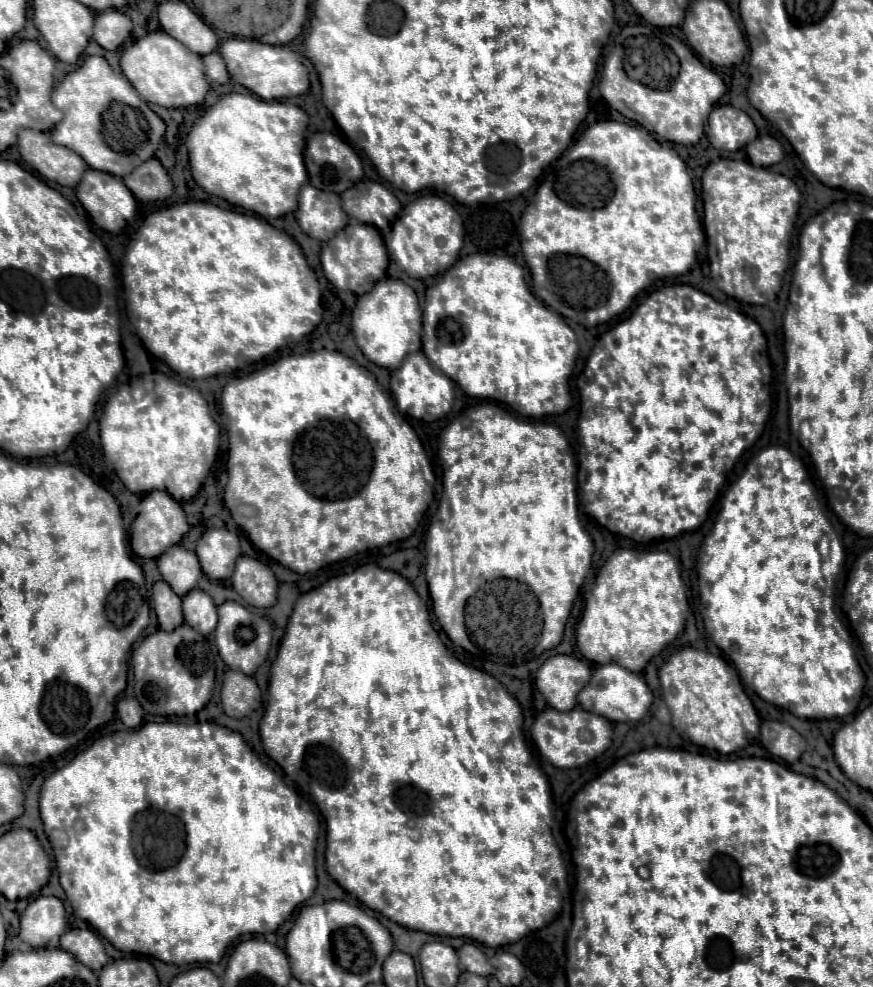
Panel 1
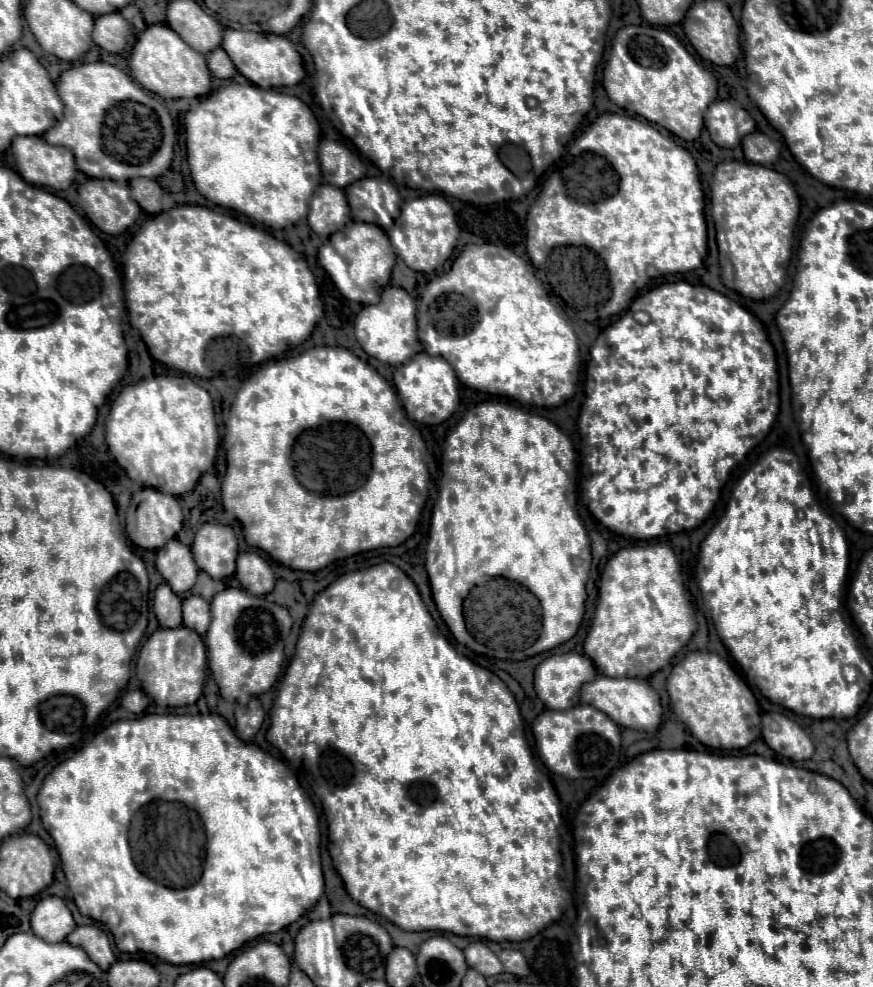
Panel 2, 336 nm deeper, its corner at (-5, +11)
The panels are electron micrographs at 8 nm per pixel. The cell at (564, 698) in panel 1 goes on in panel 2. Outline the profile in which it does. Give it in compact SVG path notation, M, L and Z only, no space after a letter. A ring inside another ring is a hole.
M575 651L551 655L545 661L541 661L535 669L535 691L537 697L545 703L549 709L569 709L579 703L579 689L583 683L593 681L597 677L597 669L591 663L587 655L579 655Z

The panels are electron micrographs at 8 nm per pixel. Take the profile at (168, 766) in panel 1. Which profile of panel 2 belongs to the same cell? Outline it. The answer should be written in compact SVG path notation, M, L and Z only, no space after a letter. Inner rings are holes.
M209 713L209 731L205 731L205 723L201 723L201 715L143 715L141 719L116 721L97 733L93 741L89 741L71 759L57 765L45 777L43 787L37 795L37 801L41 807L43 827L49 831L49 835L55 841L55 847L59 851L63 871L65 871L75 905L79 907L81 915L103 923L113 933L115 945L123 953L137 953L137 951L153 953L161 961L173 963L173 965L193 965L193 963L203 963L203 961L211 961L211 959L223 959L225 955L239 949L247 941L253 941L253 939L267 935L267 933L277 933L277 931L285 929L287 925L295 923L307 909L311 909L319 901L319 897L325 891L321 857L319 857L318 816L311 799L307 797L300 783L297 783L297 777L291 773L291 769L283 761L271 757L255 743L253 745L243 743L233 733L233 729L227 725L227 721L217 713ZM151 799L159 799L159 833L161 833L161 837L165 837L165 853L159 853L159 875L155 875L157 883L151 881L138 870L133 861L128 841L131 817L141 809L141 805L149 803ZM191 847L197 847L197 851L201 851L202 876L201 871L189 871ZM159 883L169 883L169 887L173 887L173 883L177 883L177 887L185 888L169 889Z

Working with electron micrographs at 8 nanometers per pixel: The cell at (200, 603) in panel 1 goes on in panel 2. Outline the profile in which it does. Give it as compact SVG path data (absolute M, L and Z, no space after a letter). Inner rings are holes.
M191 595L183 601L183 625L199 635L205 635L209 627L209 603L203 597Z

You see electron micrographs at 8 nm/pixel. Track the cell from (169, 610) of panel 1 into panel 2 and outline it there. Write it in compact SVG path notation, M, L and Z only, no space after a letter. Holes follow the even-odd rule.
M161 583L155 591L153 599L153 613L157 615L157 621L161 627L181 627L181 599L169 591L167 583Z

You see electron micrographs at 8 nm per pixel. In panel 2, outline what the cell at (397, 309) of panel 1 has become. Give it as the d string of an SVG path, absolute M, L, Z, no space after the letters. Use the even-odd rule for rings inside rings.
M385 287L381 293L381 301L377 305L367 305L359 311L355 317L355 337L363 351L369 357L379 359L381 363L387 365L403 365L409 361L419 349L419 339L417 339L417 319L415 319L415 301L413 297L401 289L401 287Z

